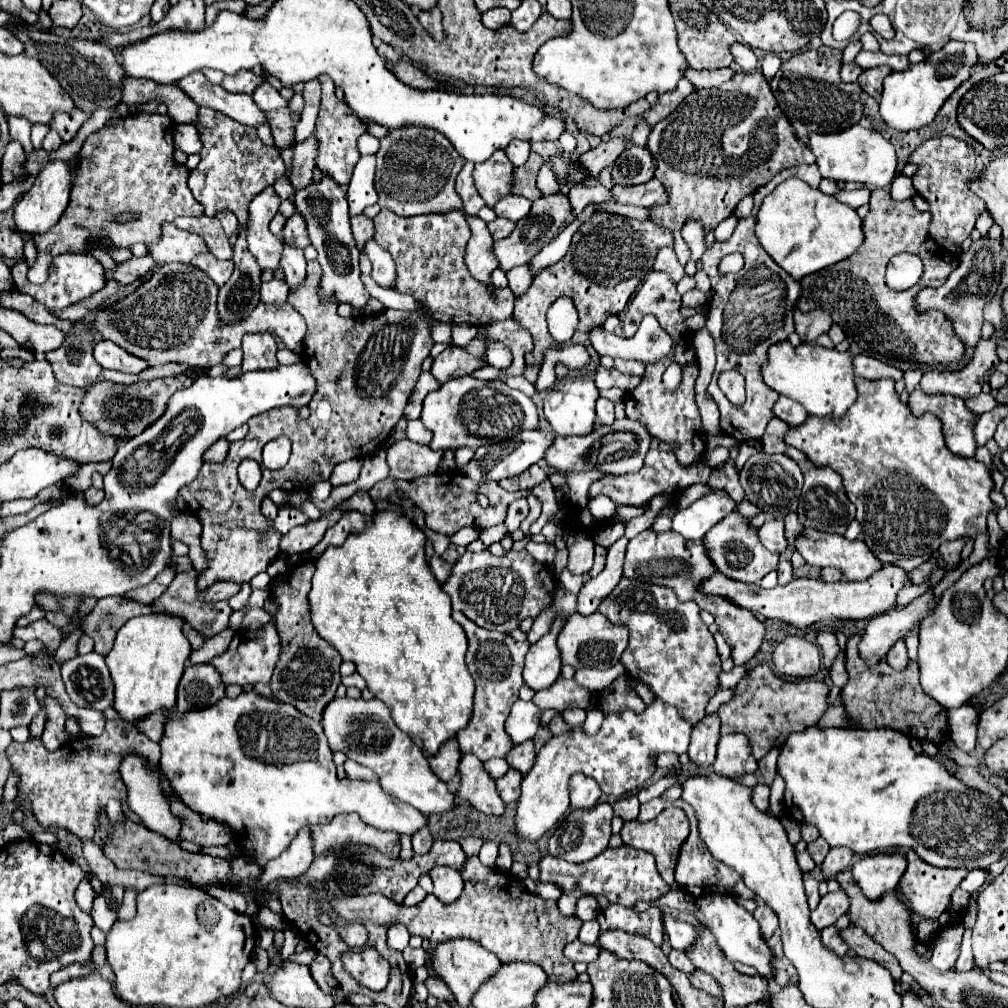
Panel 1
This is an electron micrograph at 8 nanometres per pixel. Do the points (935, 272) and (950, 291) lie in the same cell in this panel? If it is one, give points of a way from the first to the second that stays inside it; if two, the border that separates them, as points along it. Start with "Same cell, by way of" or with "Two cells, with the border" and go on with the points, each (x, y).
Two cells, with the border (919, 292), (926, 287), (942, 286), (951, 275), (951, 272), (959, 266), (958, 256)

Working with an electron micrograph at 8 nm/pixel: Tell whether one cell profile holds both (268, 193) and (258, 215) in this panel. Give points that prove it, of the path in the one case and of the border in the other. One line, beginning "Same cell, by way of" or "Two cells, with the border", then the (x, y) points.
Same cell, by way of (260, 204)

